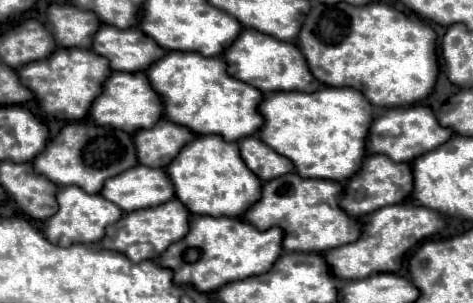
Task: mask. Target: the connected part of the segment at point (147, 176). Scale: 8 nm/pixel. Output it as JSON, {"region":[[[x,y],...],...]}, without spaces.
{"region":[[[135,165],[135,169],[127,169],[127,173],[111,177],[101,195],[107,201],[113,201],[123,213],[129,213],[171,201],[175,193],[173,183],[163,169]]]}

